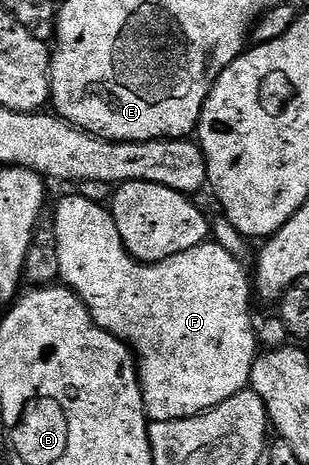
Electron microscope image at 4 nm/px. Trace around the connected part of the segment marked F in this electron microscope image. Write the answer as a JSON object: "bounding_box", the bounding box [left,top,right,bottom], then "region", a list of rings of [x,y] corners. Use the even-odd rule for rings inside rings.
{"bounding_box":[54,195,258,422],"region":[[[79,195],[64,197],[57,203],[54,228],[61,267],[59,280],[79,295],[98,327],[119,341],[125,341],[138,358],[140,386],[149,422],[195,417],[209,408],[208,393],[231,395],[249,388],[258,348],[256,333],[252,330],[254,289],[241,258],[230,255],[226,247],[205,243],[190,247],[190,251],[175,253],[165,261],[137,261],[126,251],[111,212],[103,204]]]}

